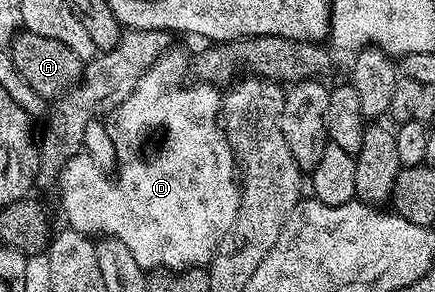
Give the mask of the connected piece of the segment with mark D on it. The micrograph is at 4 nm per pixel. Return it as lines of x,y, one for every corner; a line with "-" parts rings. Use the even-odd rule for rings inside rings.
168,50
159,56
151,69
143,73
133,94
129,94
129,98
125,98
125,102
117,105
106,117
105,125
116,147
118,160
113,175
99,169
93,158
80,154
65,162
57,177
57,189
63,216
74,231
84,234
99,232
95,234
125,242
137,266
145,270
181,272
210,264
219,247
231,235
238,216
240,178
235,156
220,124
220,89
206,82
183,84
183,75
189,72
189,56
187,60
185,53
175,51
-
158,132
163,135
159,152
146,156
143,147
147,139

